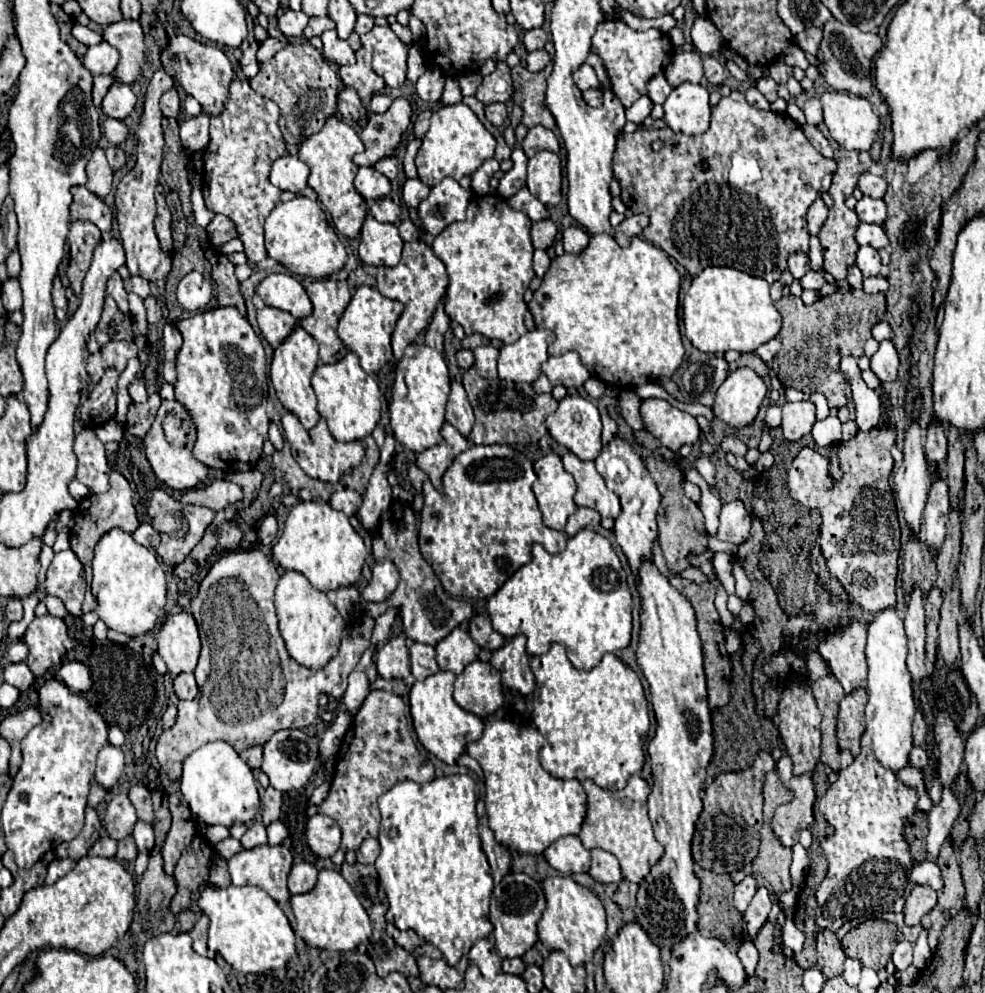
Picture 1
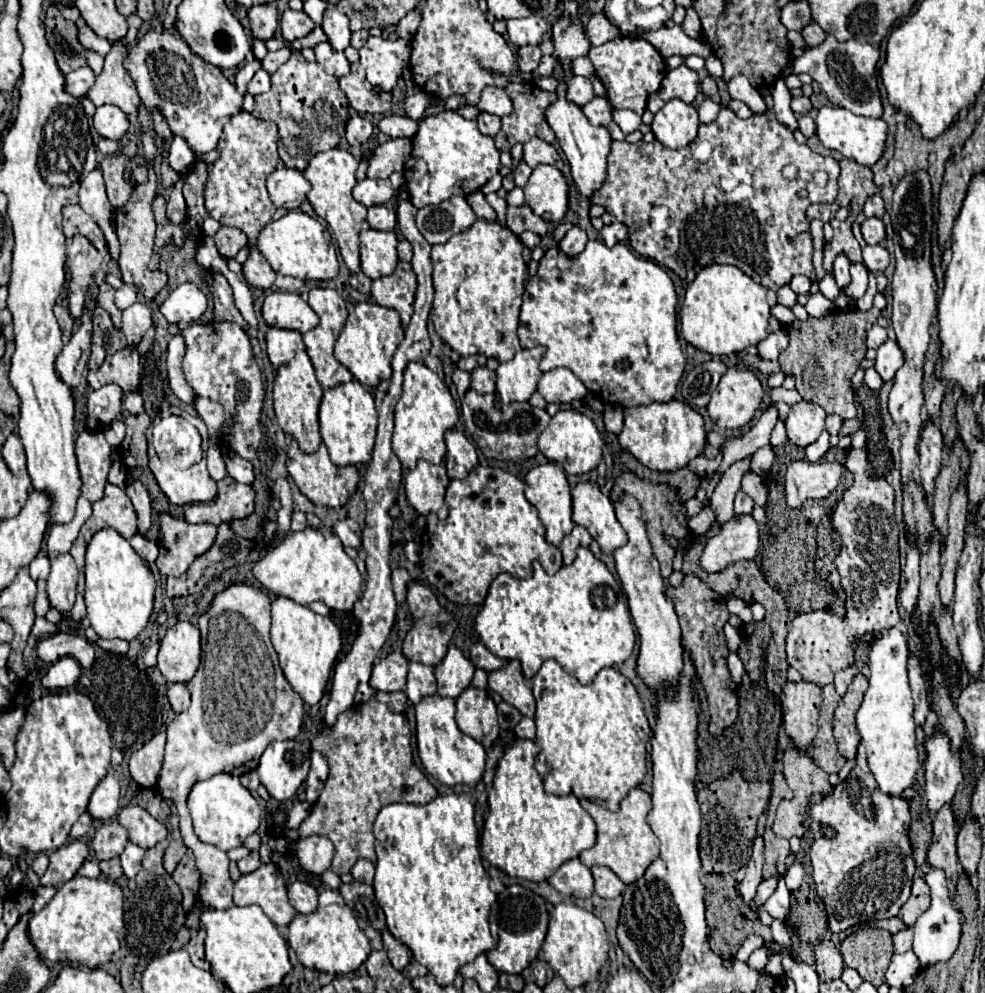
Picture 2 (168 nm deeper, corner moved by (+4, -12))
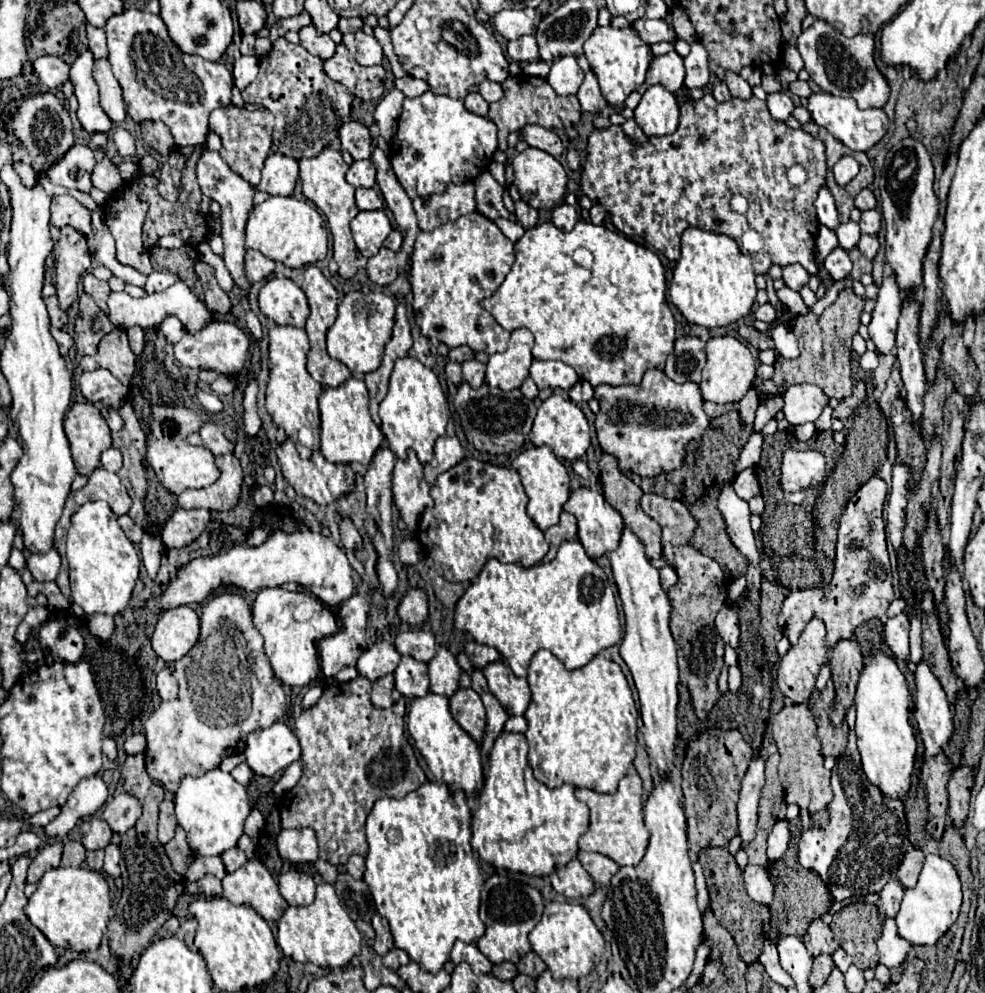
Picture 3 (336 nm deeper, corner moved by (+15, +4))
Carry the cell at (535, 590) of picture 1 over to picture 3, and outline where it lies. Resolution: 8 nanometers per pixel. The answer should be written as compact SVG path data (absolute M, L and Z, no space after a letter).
M579 540L563 542L557 550L557 556L549 564L537 564L531 568L503 564L491 558L475 582L465 590L455 606L455 628L461 632L469 632L475 642L497 648L497 652L505 658L511 670L517 676L527 676L527 666L533 654L541 648L551 650L569 670L583 668L589 660L593 660L603 648L617 644L623 638L619 612L615 594L609 586L605 572L585 554L585 548Z

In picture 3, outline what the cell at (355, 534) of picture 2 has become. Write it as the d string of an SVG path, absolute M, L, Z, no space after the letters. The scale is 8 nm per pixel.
M343 520L341 522L341 542L345 548L353 548L353 550L361 550L363 548L363 540L357 532L357 528L353 526L351 520Z

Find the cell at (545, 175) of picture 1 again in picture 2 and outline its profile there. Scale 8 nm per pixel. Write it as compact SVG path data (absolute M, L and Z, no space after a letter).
M540 164L524 186L526 204L546 222L560 222L568 210L568 184L554 166Z

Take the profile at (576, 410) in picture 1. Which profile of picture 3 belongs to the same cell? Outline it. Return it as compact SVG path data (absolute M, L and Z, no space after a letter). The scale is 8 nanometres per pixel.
M553 394L539 406L539 412L533 422L533 430L531 430L529 438L535 446L543 446L543 444L549 446L559 460L573 462L573 460L581 458L585 454L585 450L589 448L589 424L587 424L585 414L573 400L563 400L561 396Z

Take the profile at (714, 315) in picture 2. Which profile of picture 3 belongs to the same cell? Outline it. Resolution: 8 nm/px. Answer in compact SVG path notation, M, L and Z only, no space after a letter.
M687 228L683 232L681 258L673 270L669 296L687 322L701 324L705 328L729 326L751 312L755 294L757 286L753 264L749 256L739 250L733 238L701 228Z

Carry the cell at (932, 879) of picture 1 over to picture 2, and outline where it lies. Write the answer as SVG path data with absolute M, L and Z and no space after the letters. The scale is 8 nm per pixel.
M932 868L928 874L924 874L924 882L930 888L930 896L932 896L932 904L930 908L916 920L914 924L914 954L920 962L920 968L928 968L936 962L948 960L958 946L960 940L960 928L962 928L962 916L960 912L954 908L954 902L950 900L950 892L948 892L948 882L944 878L944 872L938 868Z

